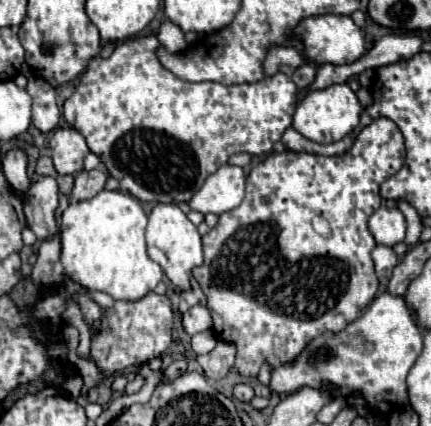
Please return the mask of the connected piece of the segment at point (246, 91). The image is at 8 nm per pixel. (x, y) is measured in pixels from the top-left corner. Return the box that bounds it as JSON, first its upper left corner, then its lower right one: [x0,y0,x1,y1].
[63,36,297,204]

